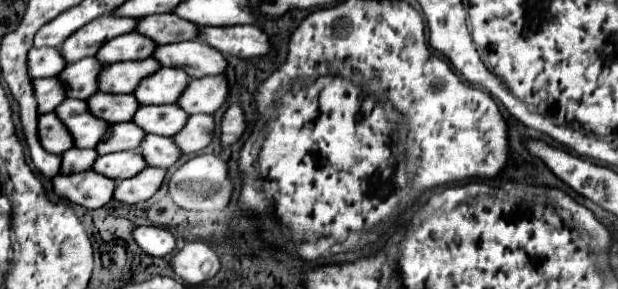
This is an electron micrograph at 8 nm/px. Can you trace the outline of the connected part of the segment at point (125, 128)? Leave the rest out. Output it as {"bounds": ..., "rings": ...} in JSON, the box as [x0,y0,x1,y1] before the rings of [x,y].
{"bounds":[95,123,145,155],"rings":[[[113,123],[111,129],[107,131],[107,137],[103,137],[103,141],[99,141],[95,151],[99,155],[107,155],[107,153],[115,153],[115,151],[137,149],[139,143],[143,141],[143,137],[145,137],[145,131],[141,131],[135,123]]]}

